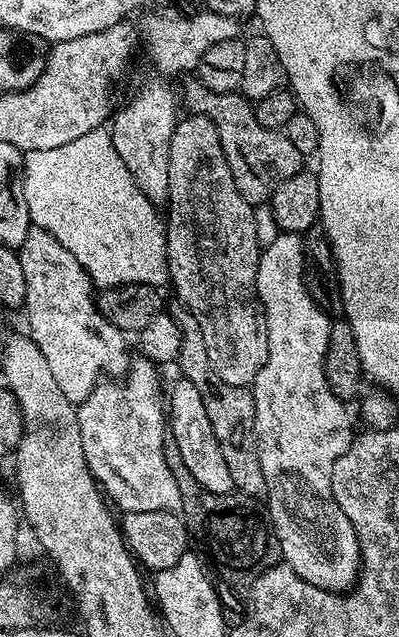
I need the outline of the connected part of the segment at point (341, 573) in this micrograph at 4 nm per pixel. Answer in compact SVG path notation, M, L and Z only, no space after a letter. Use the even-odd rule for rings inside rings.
M282 231L270 245L262 248L258 261L258 273L256 274L256 298L259 310L262 312L262 326L266 333L268 348L264 364L258 369L258 373L250 385L250 390L254 397L254 409L256 410L258 457L262 461L262 477L266 477L266 489L268 490L266 514L272 524L272 530L276 532L276 539L280 543L280 554L286 566L294 569L294 573L298 577L302 577L302 581L306 581L318 589L344 593L360 578L360 546L358 545L358 537L354 533L354 527L350 525L350 519L346 517L346 513L342 513L338 501L334 501L332 474L334 473L334 461L338 461L338 457L342 457L342 453L346 453L346 449L350 449L354 430L352 431L352 419L348 416L347 409L344 408L347 407L345 400L334 397L334 393L330 393L330 385L326 385L324 357L326 355L326 341L330 337L330 317L317 305L315 297L310 294L304 284L304 241L301 236Z

